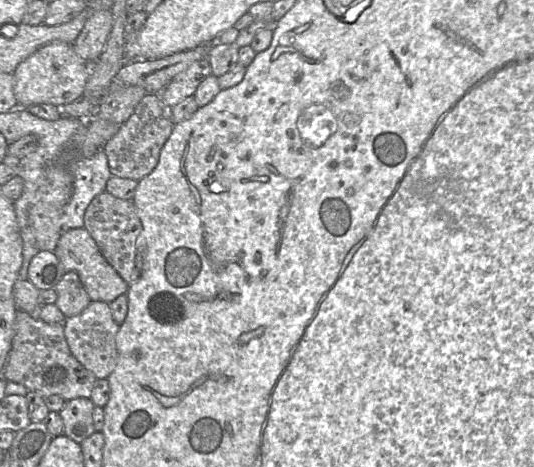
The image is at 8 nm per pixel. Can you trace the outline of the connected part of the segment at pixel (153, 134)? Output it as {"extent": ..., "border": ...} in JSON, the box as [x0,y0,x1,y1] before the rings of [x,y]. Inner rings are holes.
{"extent":[104,94,175,181],"border":[[[159,94],[144,95],[119,131],[104,145],[109,170],[113,176],[139,181],[153,171],[161,149],[175,125],[171,108],[162,101]]]}

